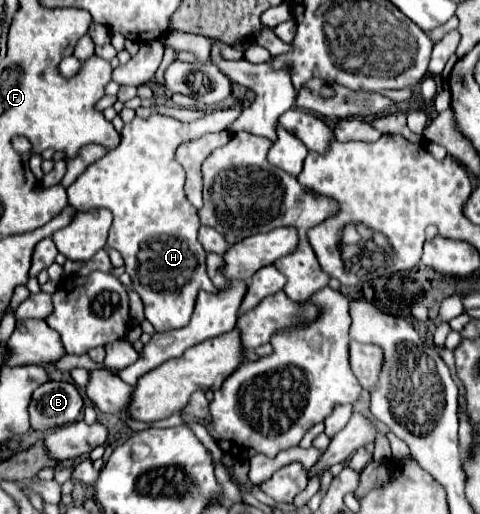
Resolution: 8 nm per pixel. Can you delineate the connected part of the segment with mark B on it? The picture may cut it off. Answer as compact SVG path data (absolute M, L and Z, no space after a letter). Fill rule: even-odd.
M46 382L36 388L30 402L30 424L34 430L52 430L76 422L82 410L82 396L70 382Z

